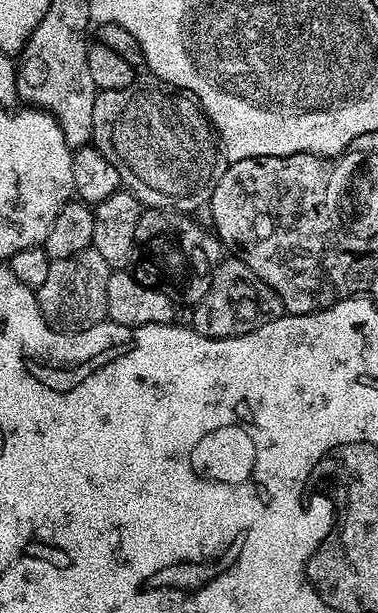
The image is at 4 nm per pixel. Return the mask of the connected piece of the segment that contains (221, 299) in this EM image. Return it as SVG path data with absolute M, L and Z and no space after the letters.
M225 257L213 270L207 293L203 293L194 306L192 328L200 335L226 339L259 329L259 325L275 321L282 313L281 298L275 289L271 289L271 285L267 285L267 281L258 277L242 259Z

